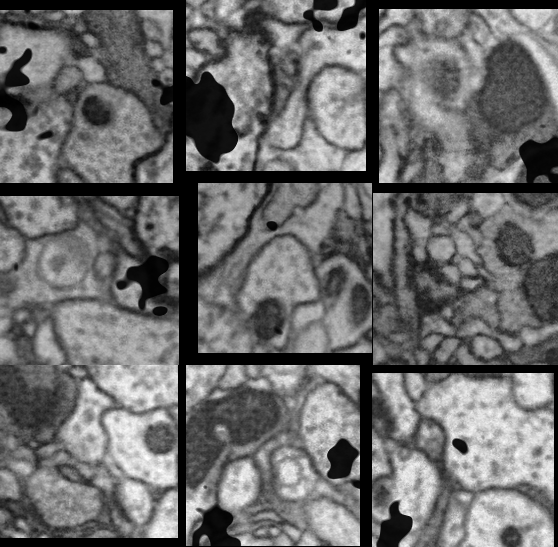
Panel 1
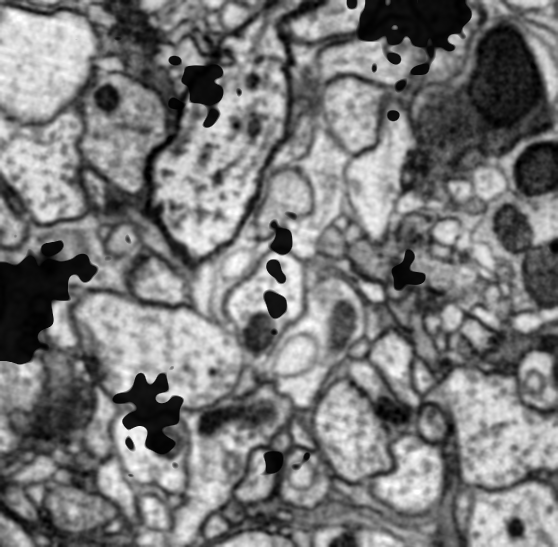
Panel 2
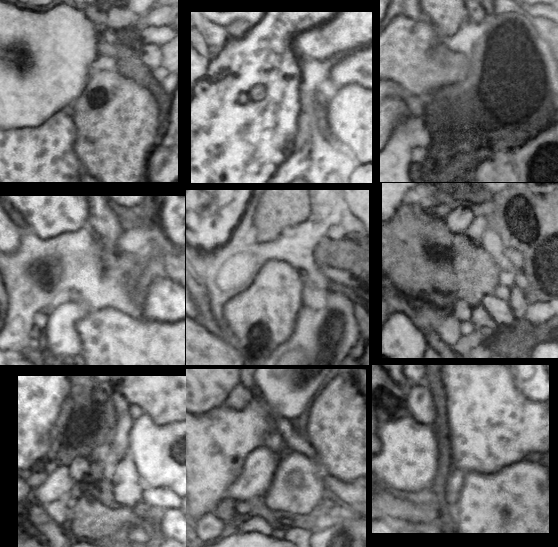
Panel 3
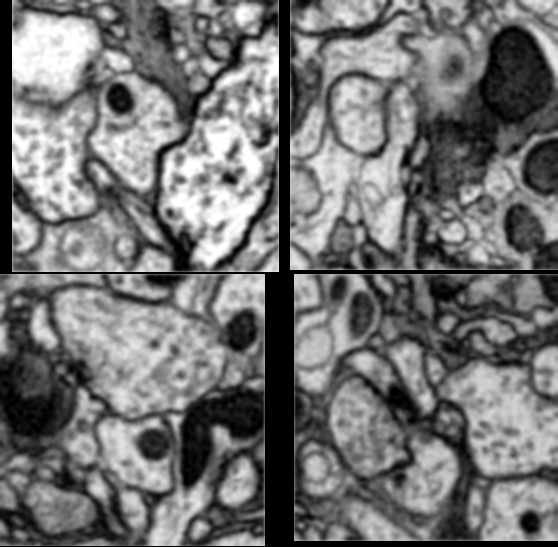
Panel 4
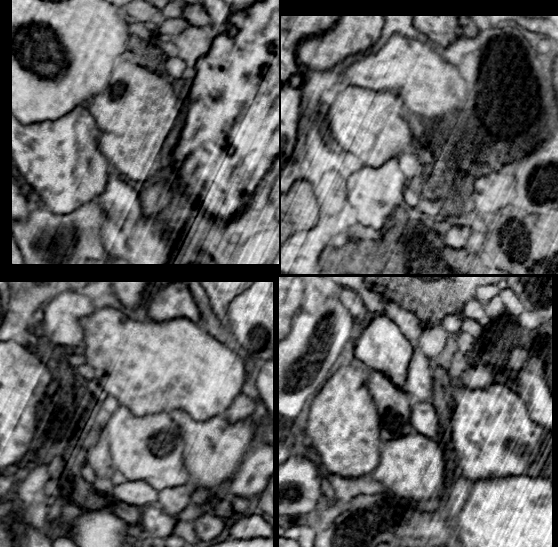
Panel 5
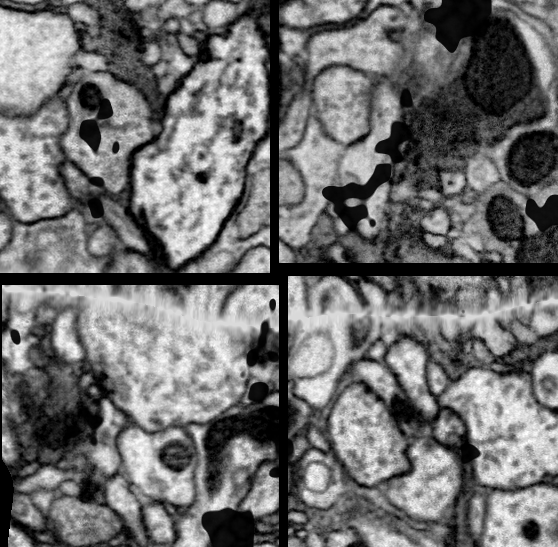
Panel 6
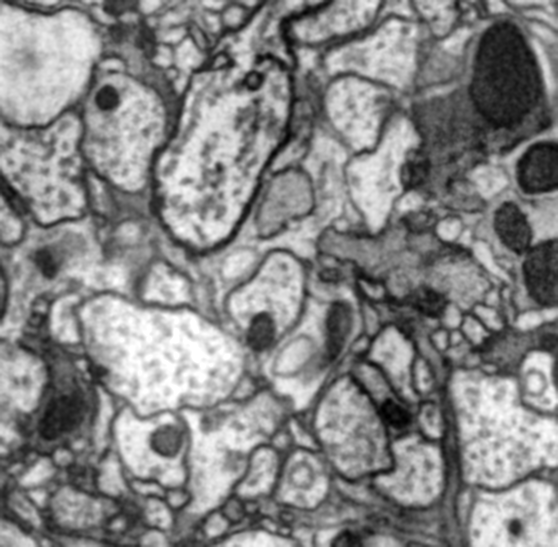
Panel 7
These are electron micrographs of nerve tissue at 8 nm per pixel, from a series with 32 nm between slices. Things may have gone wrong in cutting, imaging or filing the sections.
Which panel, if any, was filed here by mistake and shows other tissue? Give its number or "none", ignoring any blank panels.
none

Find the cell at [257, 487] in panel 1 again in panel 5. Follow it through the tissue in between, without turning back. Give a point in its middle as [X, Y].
[263, 464]

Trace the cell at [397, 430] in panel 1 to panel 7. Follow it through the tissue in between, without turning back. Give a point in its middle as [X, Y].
[394, 353]

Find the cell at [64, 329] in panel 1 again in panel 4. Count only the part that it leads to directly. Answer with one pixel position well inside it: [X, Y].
[142, 358]

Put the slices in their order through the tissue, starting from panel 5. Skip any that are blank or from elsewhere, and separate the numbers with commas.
5, 3, 7, 2, 6, 4, 1

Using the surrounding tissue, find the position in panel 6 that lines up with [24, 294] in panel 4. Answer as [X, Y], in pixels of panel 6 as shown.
[47, 304]

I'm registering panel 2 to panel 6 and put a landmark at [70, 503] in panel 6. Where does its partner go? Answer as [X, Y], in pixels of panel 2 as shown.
[62, 491]

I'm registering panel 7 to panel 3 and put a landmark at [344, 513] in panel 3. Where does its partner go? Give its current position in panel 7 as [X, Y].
[350, 509]

